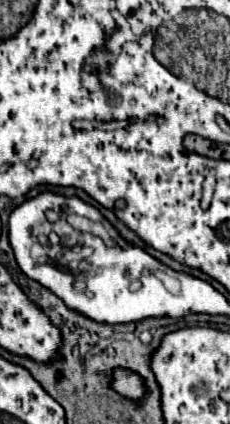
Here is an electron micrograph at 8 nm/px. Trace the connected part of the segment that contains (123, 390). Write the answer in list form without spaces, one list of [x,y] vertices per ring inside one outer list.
[[[116,369],[114,371],[114,383],[112,383],[112,387],[120,395],[124,395],[128,399],[134,399],[134,401],[140,401],[144,397],[144,393],[146,393],[142,379],[136,373],[126,371],[126,369]]]

